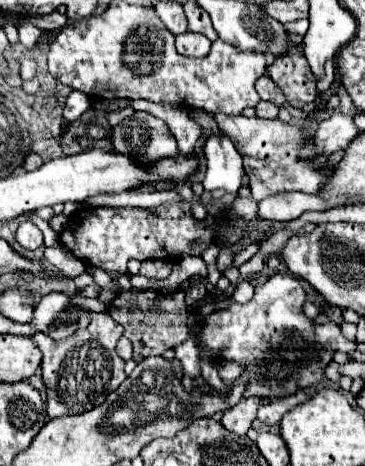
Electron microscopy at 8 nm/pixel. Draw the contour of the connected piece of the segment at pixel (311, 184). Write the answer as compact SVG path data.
M212 113L212 117L216 119L220 131L240 151L240 155L244 159L244 171L246 171L246 175L250 179L252 199L256 199L256 201L262 201L266 197L280 195L280 193L290 193L290 191L318 195L320 187L330 179L330 175L336 169L334 165L332 165L332 169L326 167L330 155L316 155L314 153L314 137L304 137L304 129L298 127L298 125L290 125L290 123L284 123L280 119L260 119L260 117L248 119L244 115L226 115L226 113Z

